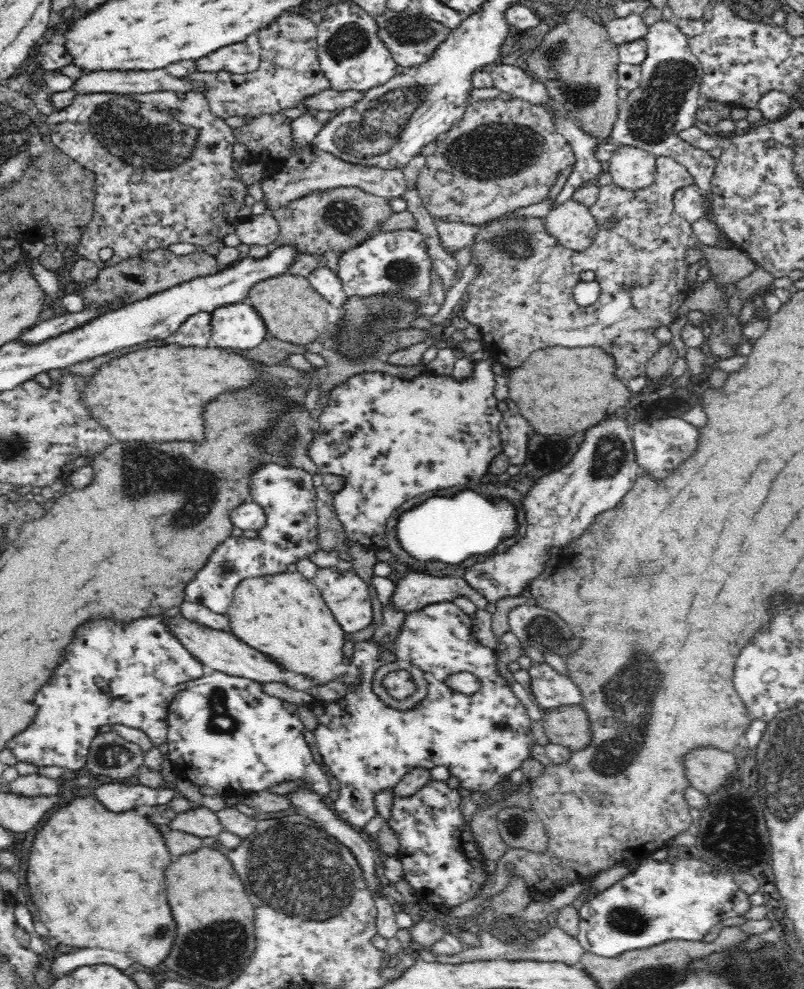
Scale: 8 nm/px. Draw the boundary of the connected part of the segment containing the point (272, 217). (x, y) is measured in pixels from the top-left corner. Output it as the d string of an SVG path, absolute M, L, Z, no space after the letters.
M271 212L250 215L237 223L235 234L241 244L247 244L250 247L255 245L269 246L276 242L279 231L278 220L277 216Z

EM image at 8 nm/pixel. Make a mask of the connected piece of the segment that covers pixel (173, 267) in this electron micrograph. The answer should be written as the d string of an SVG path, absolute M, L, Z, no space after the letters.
M169 248L157 249L151 252L140 253L135 257L122 260L110 268L100 268L98 276L90 284L78 288L78 294L85 303L92 301L94 305L101 307L106 301L114 301L114 307L120 308L122 300L125 304L142 300L157 292L184 284L200 276L208 276L218 273L218 262L214 256L204 251L186 255L175 255Z

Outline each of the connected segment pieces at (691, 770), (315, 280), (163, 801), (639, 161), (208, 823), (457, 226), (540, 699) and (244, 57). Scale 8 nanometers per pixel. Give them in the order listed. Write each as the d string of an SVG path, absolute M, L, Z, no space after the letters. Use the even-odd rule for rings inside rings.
M700 746L682 756L684 776L700 792L712 792L720 780L724 780L724 772L736 764L732 752L724 752L716 746Z
M325 264L314 268L306 277L311 287L336 308L342 309L342 306L348 302L349 296L343 291L340 277Z
M114 781L100 786L92 786L92 792L108 810L136 809L139 806L166 805L176 798L174 789L155 789L142 785L118 784Z
M620 146L605 164L605 171L622 190L644 189L654 180L655 156L632 146Z
M193 806L185 812L180 812L169 823L176 830L186 830L190 834L200 838L212 836L217 838L224 831L224 825L220 822L217 814L204 806Z
M436 217L434 222L437 224L437 232L444 247L444 251L450 256L452 252L457 252L464 247L470 247L473 245L474 236L486 226L486 223L472 224L463 222L450 222L440 220Z
M533 662L528 668L531 682L531 696L535 703L543 710L554 710L560 706L570 706L570 704L582 704L582 692L578 686L552 668L546 662Z
M252 32L252 40L218 48L208 56L193 60L192 68L202 73L226 71L233 75L247 75L260 68L261 56L259 40Z

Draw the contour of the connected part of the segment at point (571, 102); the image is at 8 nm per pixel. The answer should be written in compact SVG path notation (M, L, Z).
M571 11L567 18L563 20L565 25L552 25L543 36L528 56L528 69L547 86L550 96L561 104L580 131L604 143L610 140L618 114L617 47L608 38L605 21L594 22L578 11Z

